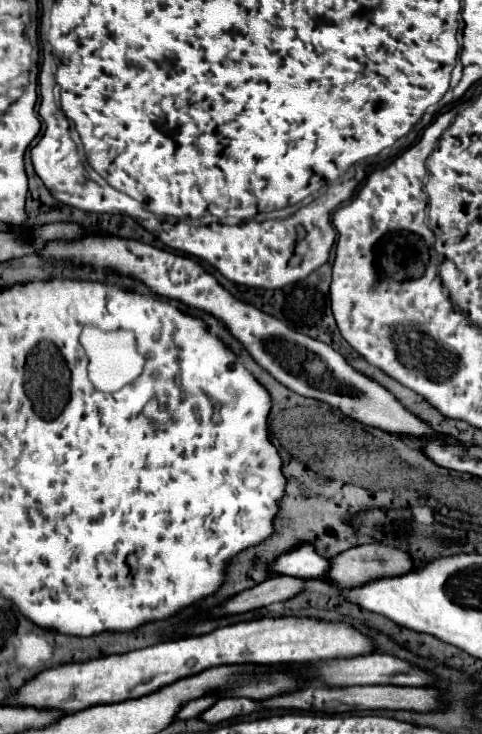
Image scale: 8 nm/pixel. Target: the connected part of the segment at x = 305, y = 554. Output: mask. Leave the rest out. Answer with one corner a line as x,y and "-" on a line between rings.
302,544
292,552
278,556
268,568
274,574
288,574
306,580
326,580
328,566
330,562
316,554
316,550
310,544

